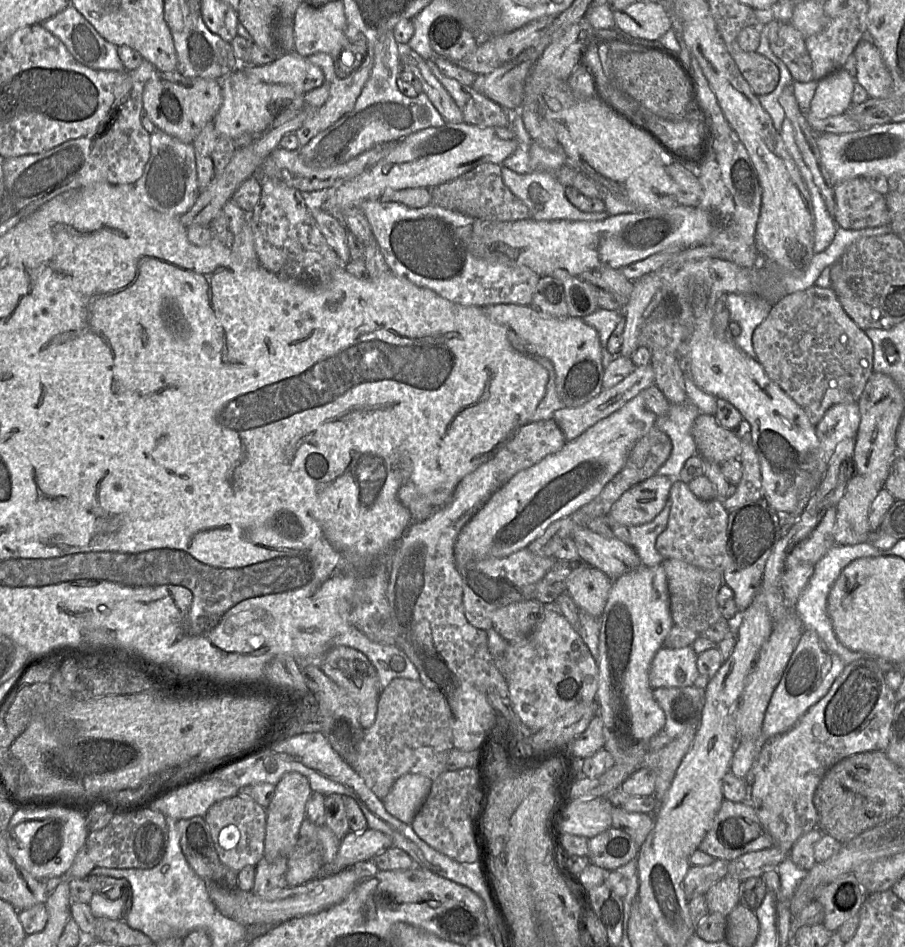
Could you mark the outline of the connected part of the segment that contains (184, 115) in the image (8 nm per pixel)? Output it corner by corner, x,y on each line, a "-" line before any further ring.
179,72
156,73
144,87
143,114
157,129
184,142
193,143
201,130
211,121
223,102
221,80
186,78

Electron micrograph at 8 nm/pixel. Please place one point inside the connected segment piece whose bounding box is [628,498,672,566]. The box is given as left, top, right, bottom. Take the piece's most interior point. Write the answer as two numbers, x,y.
643,537

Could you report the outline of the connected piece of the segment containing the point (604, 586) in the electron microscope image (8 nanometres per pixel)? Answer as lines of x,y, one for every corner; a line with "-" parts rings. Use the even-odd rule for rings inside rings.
587,563
576,567
566,581
567,592
578,607
601,618
612,580
602,571

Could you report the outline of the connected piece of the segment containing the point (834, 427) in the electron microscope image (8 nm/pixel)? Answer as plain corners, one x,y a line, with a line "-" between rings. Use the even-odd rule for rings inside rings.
857,402
840,403
830,407
815,426
819,447
816,450
816,468
822,477
836,446
844,439
856,436
860,424

